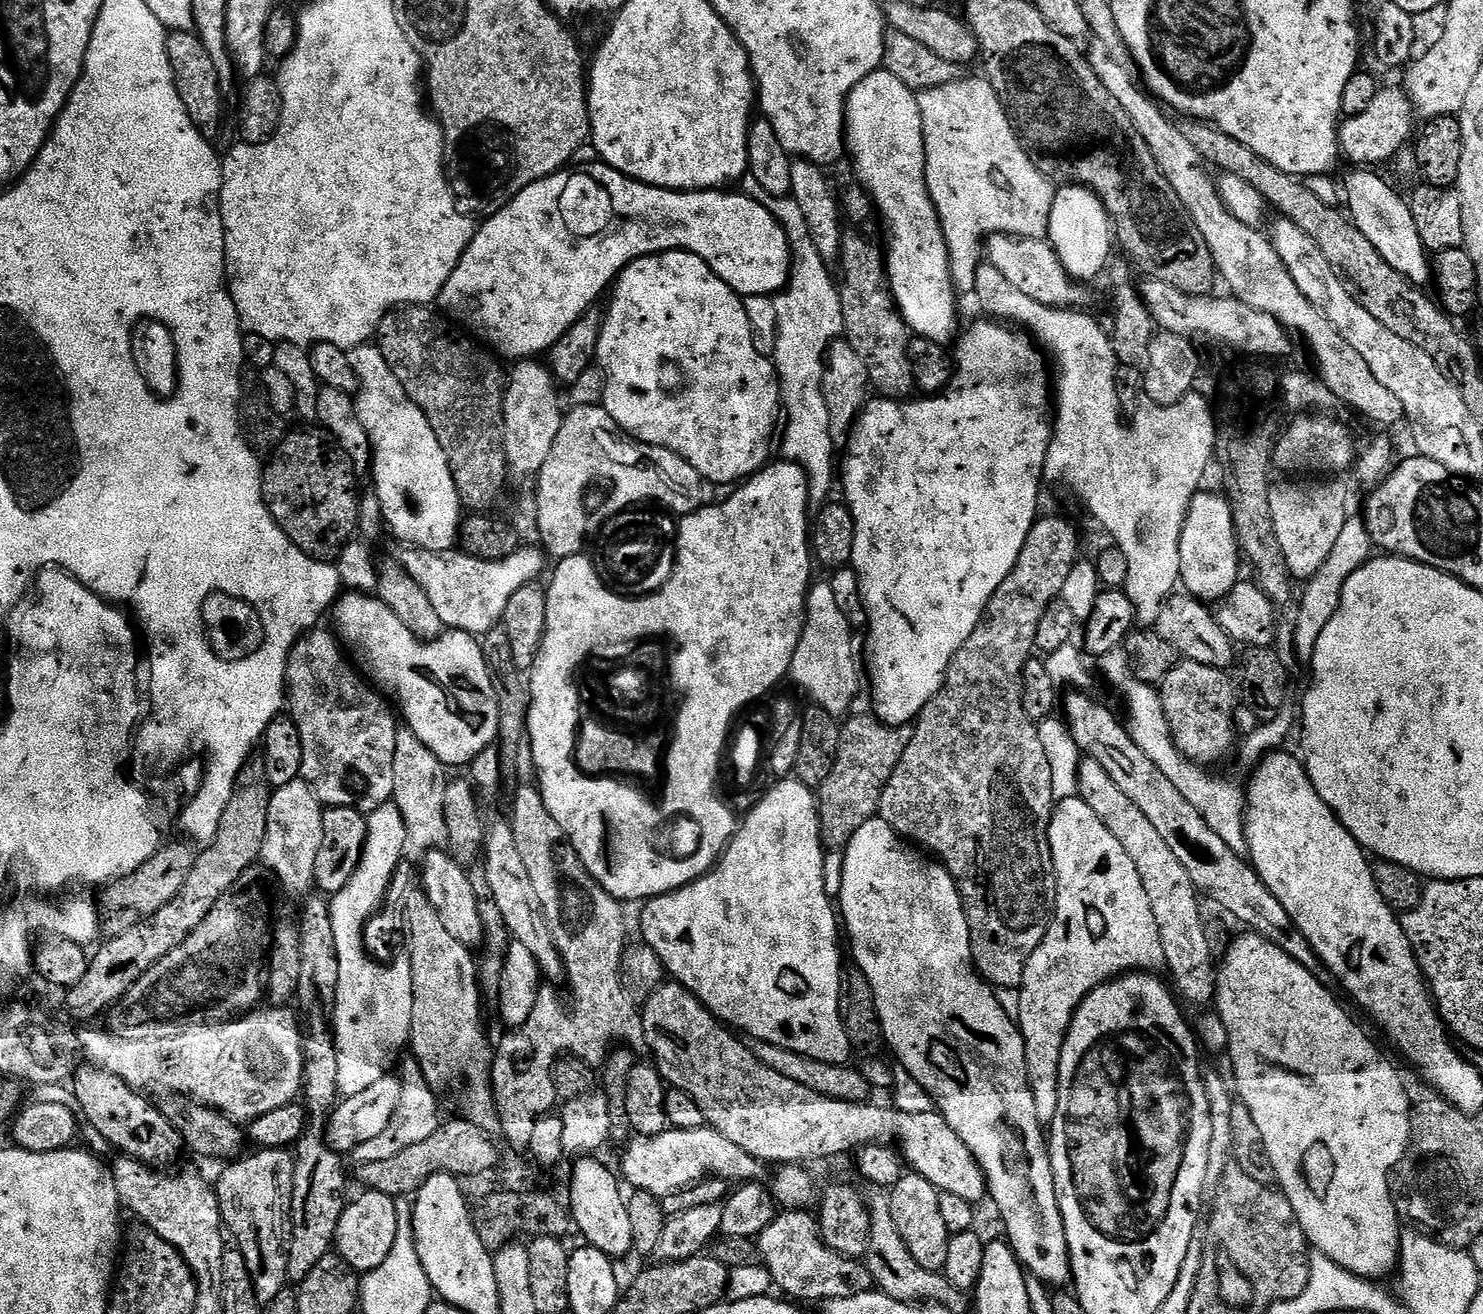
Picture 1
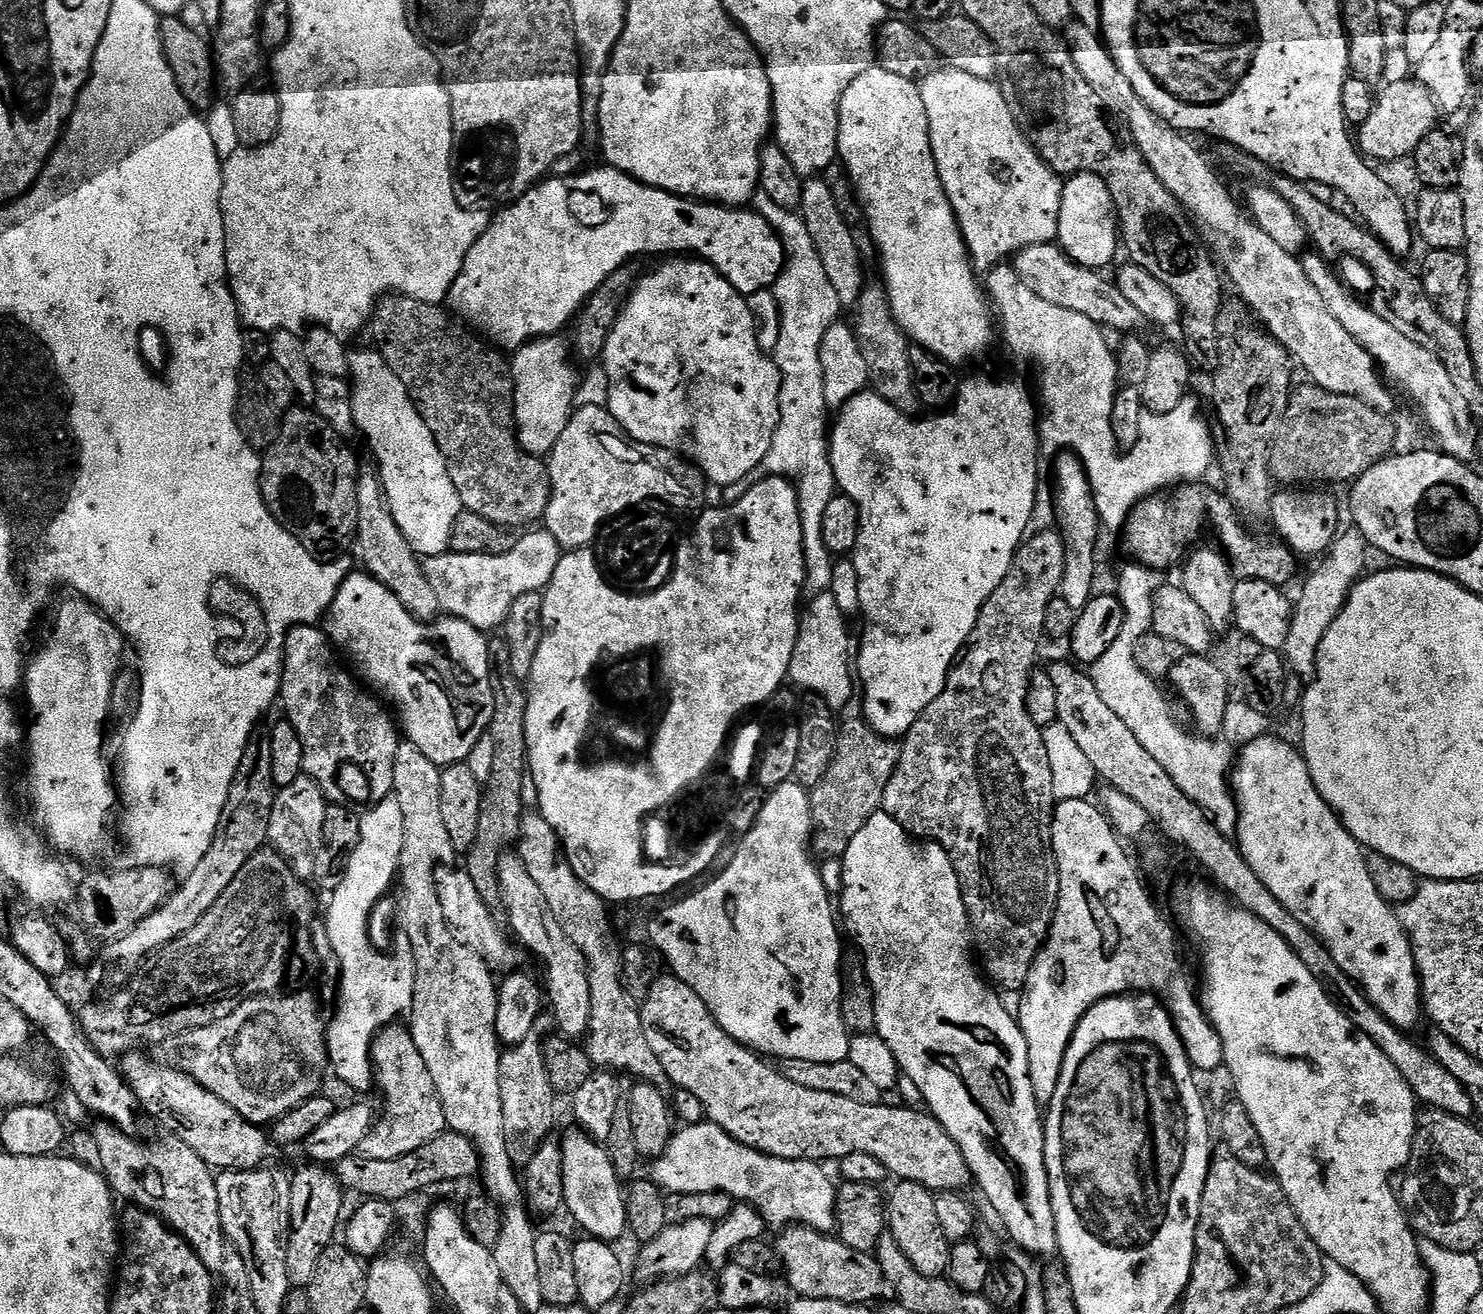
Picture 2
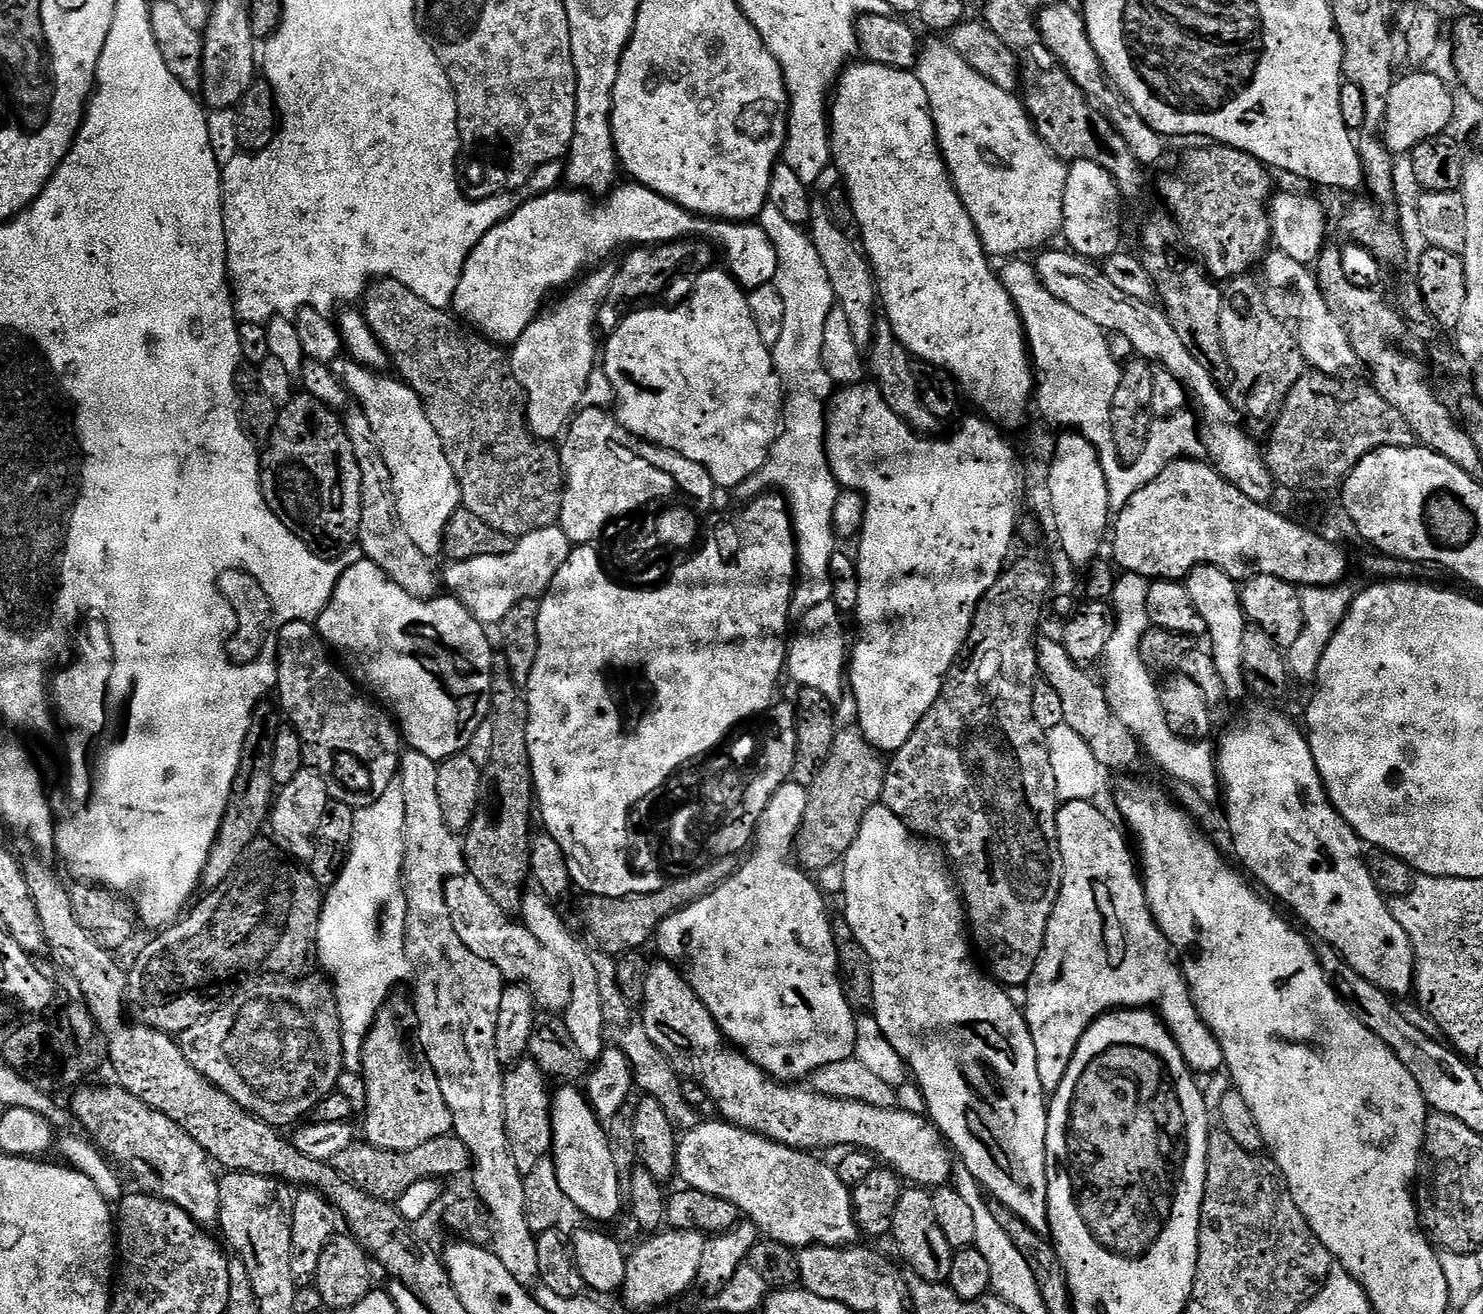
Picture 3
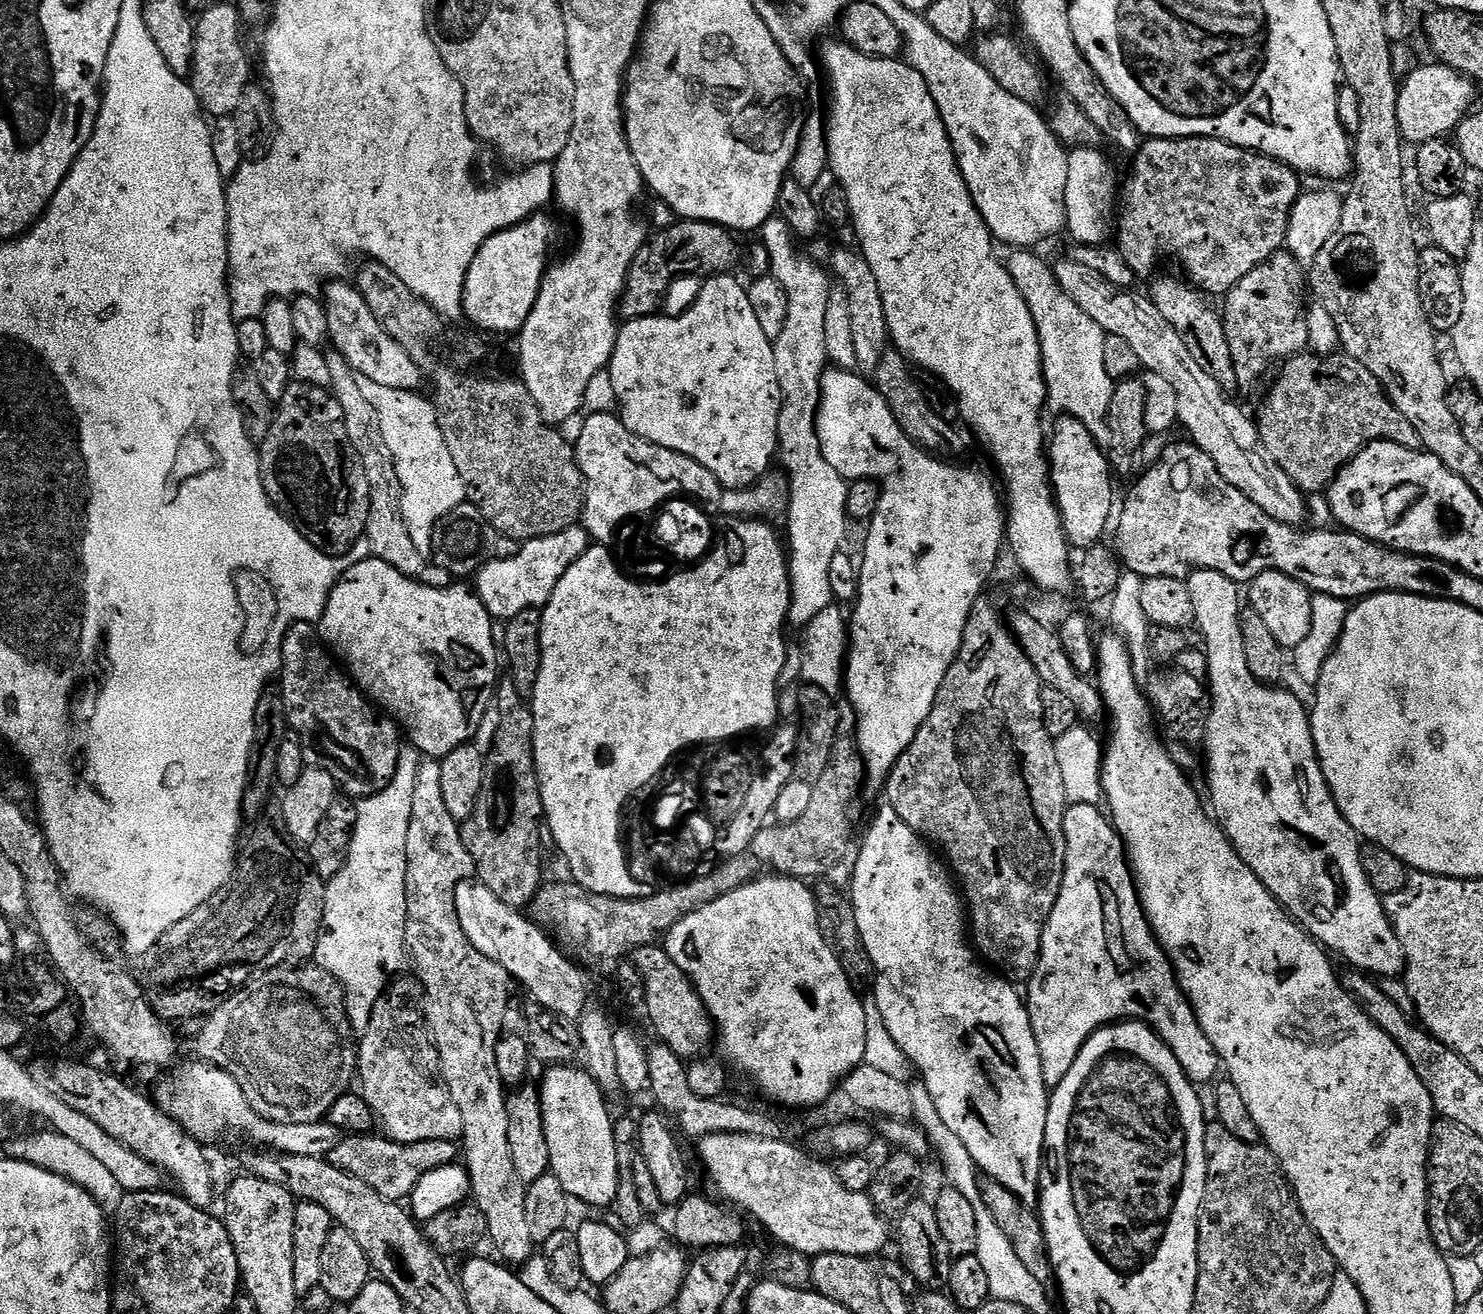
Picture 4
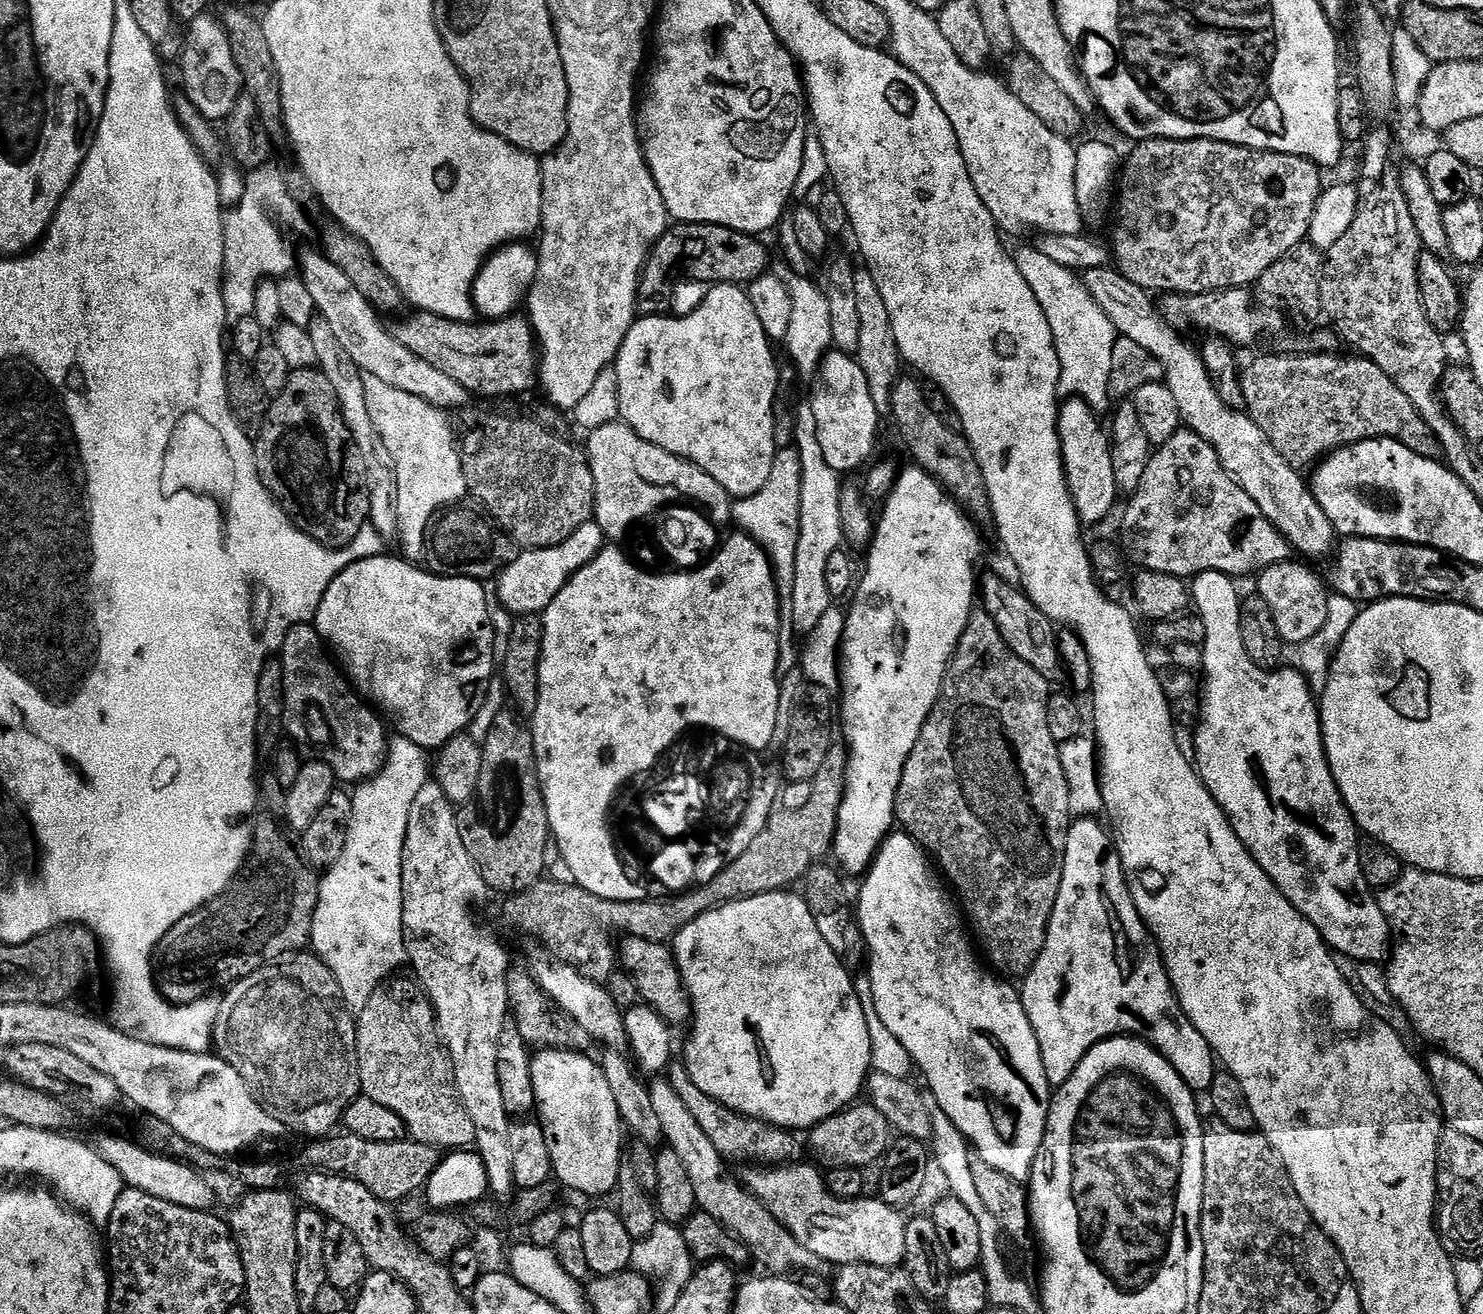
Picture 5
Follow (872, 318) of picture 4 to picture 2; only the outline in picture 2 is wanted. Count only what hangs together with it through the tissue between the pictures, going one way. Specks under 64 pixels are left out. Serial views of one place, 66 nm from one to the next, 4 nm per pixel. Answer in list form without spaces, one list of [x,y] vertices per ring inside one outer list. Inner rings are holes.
[[[808,178],[804,181],[802,202],[799,213],[804,217],[806,230],[810,230],[810,238],[814,238],[814,246],[818,250],[818,258],[822,258],[822,267],[830,277],[830,286],[834,286],[834,294],[838,294],[838,302],[842,306],[855,306],[858,298],[864,293],[864,264],[860,261],[860,248],[856,245],[853,225],[842,218],[838,211],[838,202],[832,193],[832,184],[824,178]]]

